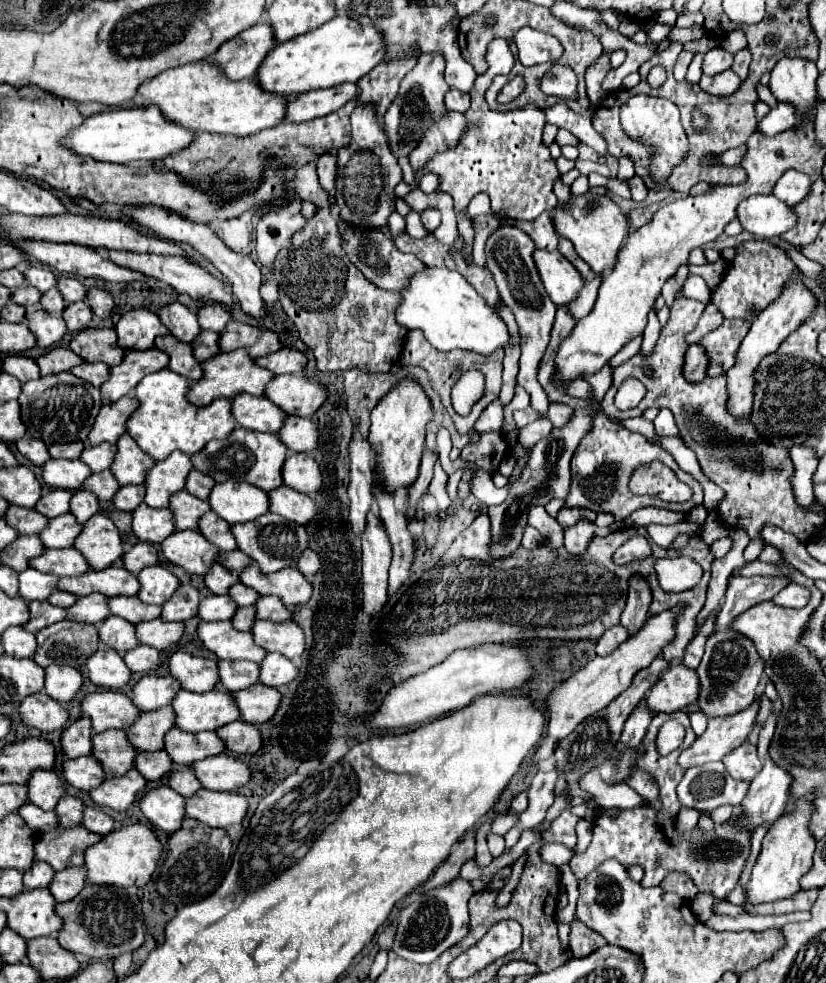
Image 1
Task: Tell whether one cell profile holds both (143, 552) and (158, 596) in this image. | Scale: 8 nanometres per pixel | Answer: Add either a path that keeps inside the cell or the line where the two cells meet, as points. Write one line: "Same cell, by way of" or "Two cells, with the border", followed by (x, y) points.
Two cells, with the border (137, 576), (138, 573), (140, 573), (140, 571), (144, 570), (144, 567), (149, 567), (161, 563)

